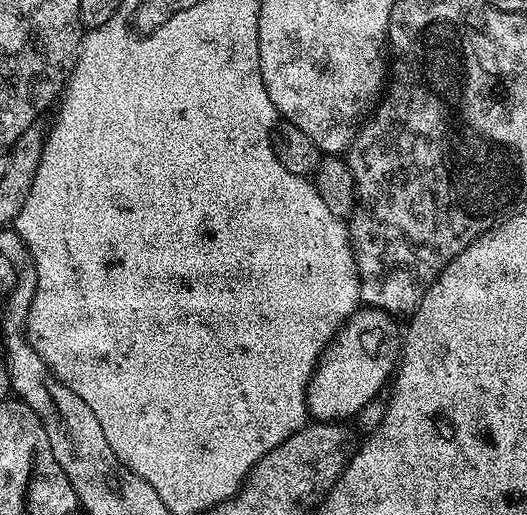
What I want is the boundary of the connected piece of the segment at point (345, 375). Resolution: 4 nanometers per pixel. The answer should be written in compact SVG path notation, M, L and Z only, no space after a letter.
M364 306L340 327L308 383L308 415L313 421L351 421L370 398L385 391L398 367L402 347L402 332L395 323L381 308Z

